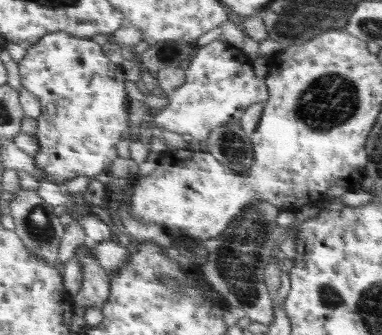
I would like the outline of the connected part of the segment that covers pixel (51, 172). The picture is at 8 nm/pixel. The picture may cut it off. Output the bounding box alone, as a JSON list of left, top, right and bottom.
[18,30,128,185]

